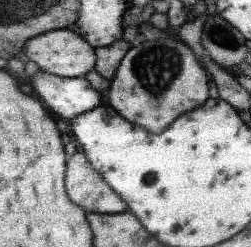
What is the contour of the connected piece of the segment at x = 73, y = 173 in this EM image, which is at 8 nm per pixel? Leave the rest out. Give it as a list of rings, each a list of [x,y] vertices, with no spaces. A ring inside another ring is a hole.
[[[77,152],[66,163],[66,193],[70,201],[90,213],[120,213],[128,209],[83,153]]]

